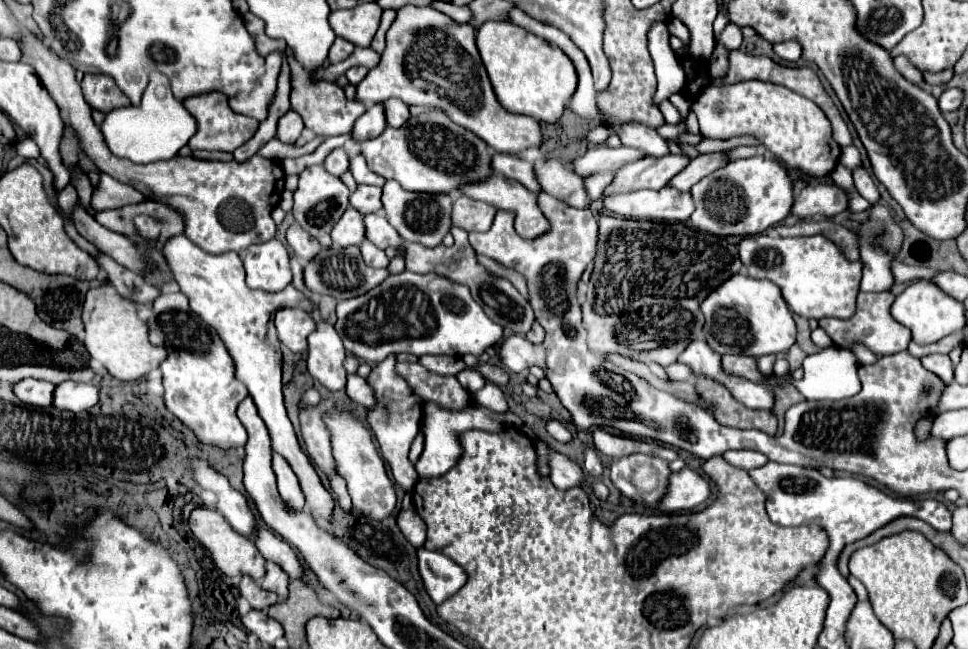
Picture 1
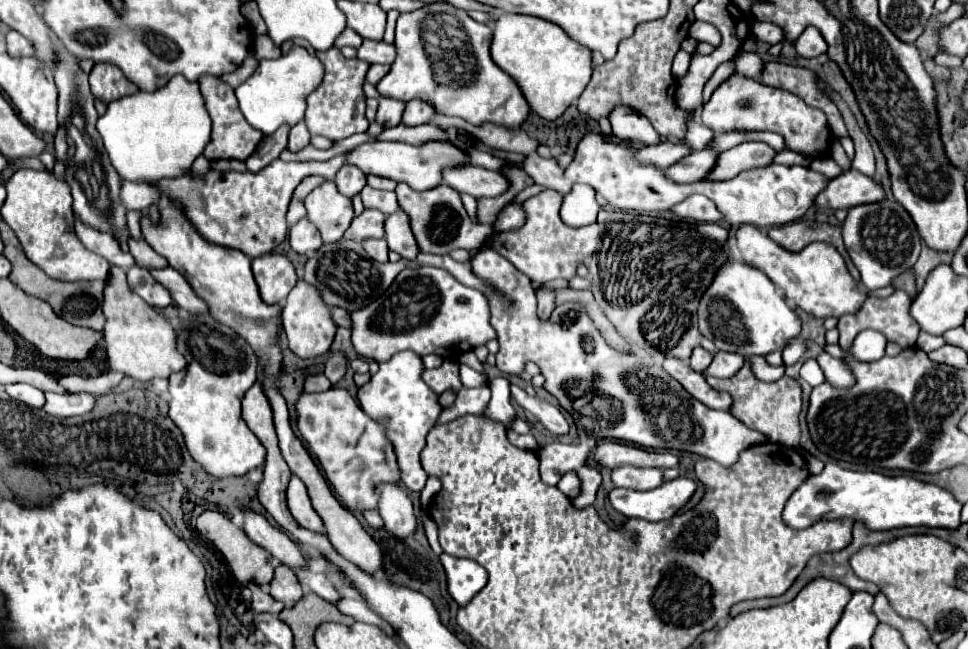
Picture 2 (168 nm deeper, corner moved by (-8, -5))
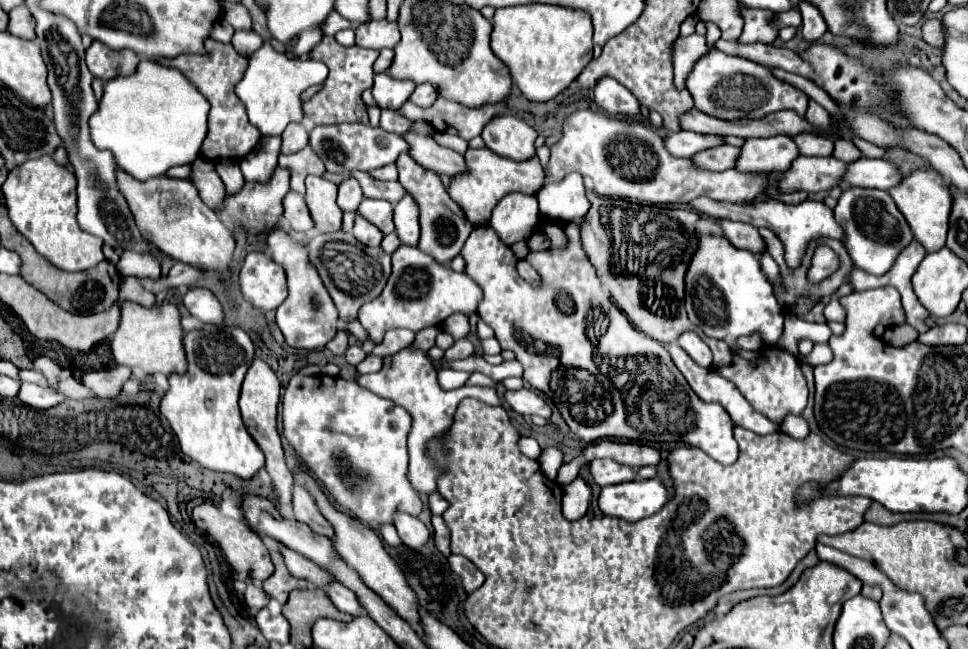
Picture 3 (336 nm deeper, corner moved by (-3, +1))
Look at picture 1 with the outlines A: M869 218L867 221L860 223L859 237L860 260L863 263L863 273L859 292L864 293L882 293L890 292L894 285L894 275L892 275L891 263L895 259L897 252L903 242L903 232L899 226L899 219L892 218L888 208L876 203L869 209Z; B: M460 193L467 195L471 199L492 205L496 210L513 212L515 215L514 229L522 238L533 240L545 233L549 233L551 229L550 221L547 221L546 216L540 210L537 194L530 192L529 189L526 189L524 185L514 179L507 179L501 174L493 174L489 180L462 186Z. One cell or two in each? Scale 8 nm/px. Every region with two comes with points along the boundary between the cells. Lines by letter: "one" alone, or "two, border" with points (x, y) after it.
A: one
B: one

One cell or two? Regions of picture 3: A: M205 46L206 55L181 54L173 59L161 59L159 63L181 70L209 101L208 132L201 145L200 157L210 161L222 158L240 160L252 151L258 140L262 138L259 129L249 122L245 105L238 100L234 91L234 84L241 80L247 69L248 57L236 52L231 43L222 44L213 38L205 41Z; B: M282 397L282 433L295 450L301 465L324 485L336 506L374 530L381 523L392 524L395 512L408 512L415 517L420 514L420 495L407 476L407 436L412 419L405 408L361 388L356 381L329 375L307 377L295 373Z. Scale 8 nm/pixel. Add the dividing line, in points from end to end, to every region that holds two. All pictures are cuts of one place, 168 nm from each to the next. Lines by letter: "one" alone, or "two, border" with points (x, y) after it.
A: one
B: one

